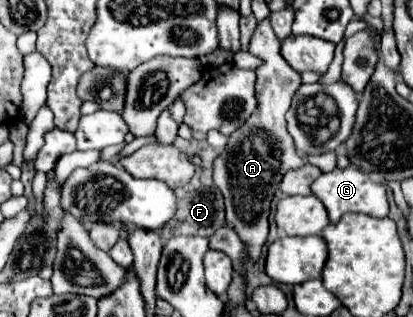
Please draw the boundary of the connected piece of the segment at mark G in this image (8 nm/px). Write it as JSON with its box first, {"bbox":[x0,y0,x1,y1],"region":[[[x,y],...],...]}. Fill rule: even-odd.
{"bbox":[312,167,388,221],"region":[[[346,167],[346,169],[334,169],[330,173],[322,173],[314,183],[312,183],[312,195],[318,197],[326,211],[330,221],[338,221],[344,213],[364,213],[370,217],[386,217],[388,215],[388,201],[386,201],[386,189],[378,183],[374,183],[366,173]]]}

